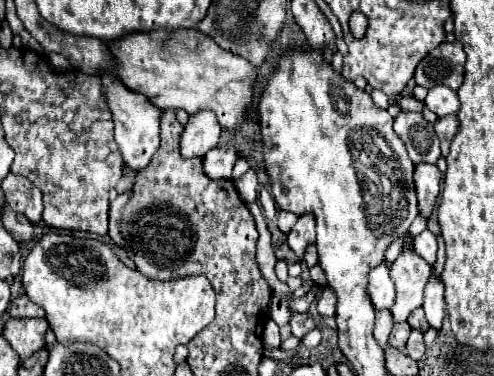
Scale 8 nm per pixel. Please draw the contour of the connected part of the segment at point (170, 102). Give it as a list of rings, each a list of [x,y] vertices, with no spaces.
[[[166,30],[156,32],[136,32],[130,36],[124,36],[110,44],[112,54],[118,58],[118,76],[122,84],[132,88],[134,92],[140,92],[148,96],[156,106],[160,108],[184,108],[188,114],[196,114],[200,110],[212,110],[218,116],[218,122],[224,130],[238,130],[242,124],[248,122],[248,114],[252,110],[254,100],[254,84],[258,80],[258,68],[246,62],[244,58],[238,58],[234,54],[228,54],[208,34],[200,30],[176,30],[176,34],[168,34]]]

